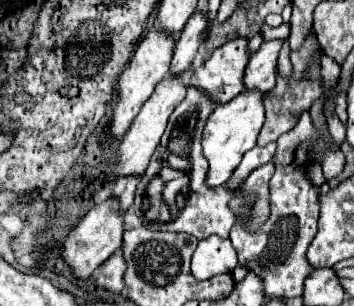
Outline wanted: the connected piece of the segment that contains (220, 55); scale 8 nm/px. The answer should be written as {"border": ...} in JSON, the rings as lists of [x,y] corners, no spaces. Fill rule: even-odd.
{"border":[[[232,39],[212,51],[204,65],[194,69],[190,85],[204,89],[216,103],[226,103],[244,91],[242,79],[248,61],[248,39]]]}

